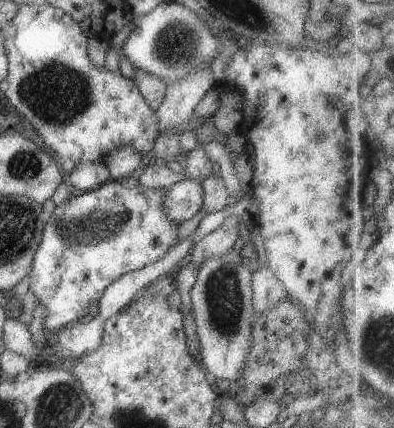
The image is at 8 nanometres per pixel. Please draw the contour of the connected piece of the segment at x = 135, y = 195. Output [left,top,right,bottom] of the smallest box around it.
[29,180,180,333]

